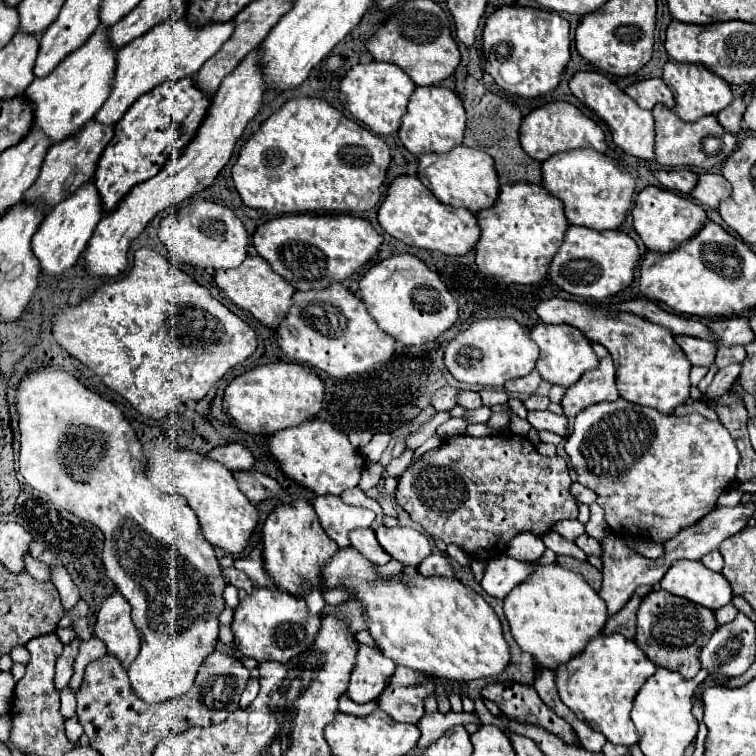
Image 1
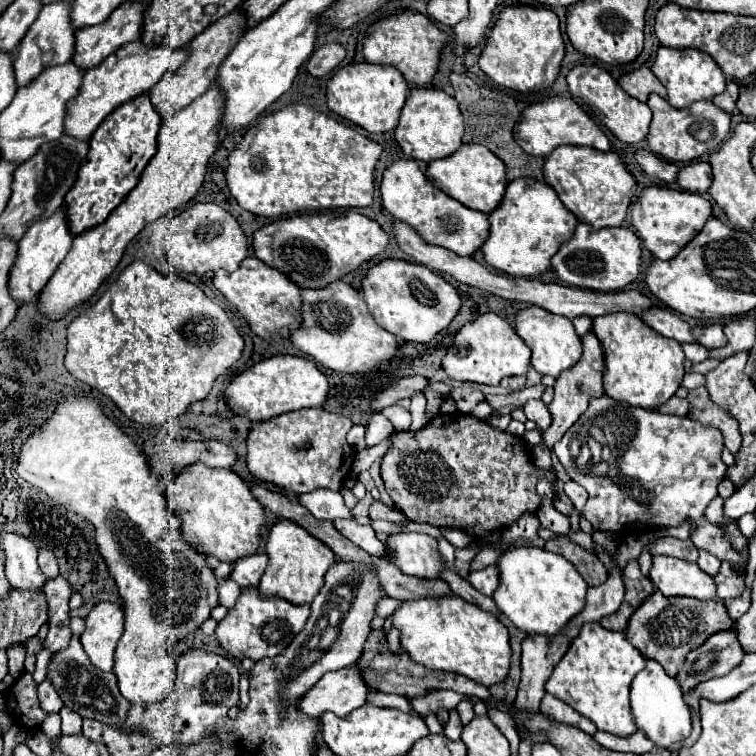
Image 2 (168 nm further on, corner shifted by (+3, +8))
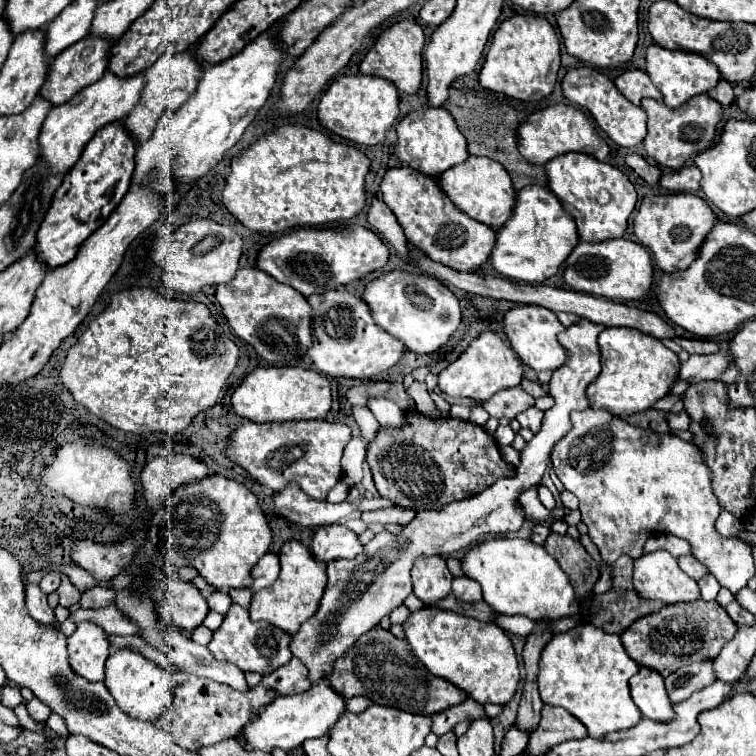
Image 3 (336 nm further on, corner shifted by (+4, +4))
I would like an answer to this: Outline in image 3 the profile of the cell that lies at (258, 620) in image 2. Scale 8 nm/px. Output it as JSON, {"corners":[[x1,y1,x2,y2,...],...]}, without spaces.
{"corners":[[231,605,223,625,213,633,213,639,207,647,217,661,233,663,241,671,255,671,255,673,267,675,267,673,273,673,277,667,289,663,291,659,289,641,291,641,291,635,287,635,285,631,269,625,267,621,251,621,247,609,243,609,241,605]]}

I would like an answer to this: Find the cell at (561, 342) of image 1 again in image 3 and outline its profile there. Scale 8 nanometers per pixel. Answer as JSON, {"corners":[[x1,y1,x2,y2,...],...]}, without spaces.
{"corners":[[517,305,513,309,509,309,503,317,503,331,507,341,511,343,513,351,519,355,519,359,535,369,535,371,555,371,557,367,561,367,567,361,567,353,565,349,561,349,559,341,557,341,557,333,565,329,557,315,545,307,537,307,537,305]]}

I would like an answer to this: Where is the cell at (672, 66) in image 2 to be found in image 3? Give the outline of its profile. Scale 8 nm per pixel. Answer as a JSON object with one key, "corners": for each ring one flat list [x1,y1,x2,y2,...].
{"corners":[[653,43,653,45,647,47,647,57,645,59,647,59,647,69,645,71,651,77,653,85,661,91,663,103,667,107,681,107,691,97,707,93,709,89,713,89,721,79,719,69,713,63,709,63,707,57,703,57,699,53,681,51,681,49,669,51,669,49,663,49,661,45]]}

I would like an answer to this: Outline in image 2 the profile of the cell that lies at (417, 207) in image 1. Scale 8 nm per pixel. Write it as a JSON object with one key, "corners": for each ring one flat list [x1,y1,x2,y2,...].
{"corners":[[400,159,392,163,382,175,382,207,398,221,414,227,414,231,430,245,446,247,458,255,472,255,488,237,488,217,482,211,472,211,470,207,446,197,438,187,426,179,422,167,414,159]]}

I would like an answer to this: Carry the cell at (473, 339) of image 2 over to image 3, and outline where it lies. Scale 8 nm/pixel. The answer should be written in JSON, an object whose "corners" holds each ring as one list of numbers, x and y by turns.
{"corners":[[485,331,477,339,473,339,469,349,457,361,453,361,447,369,439,373,437,387,441,389,441,393,449,397,459,397,459,399,467,397,477,403,485,403,497,391,517,387,521,383,521,375,523,375,523,365,517,353,511,349,509,341,505,341,497,333]]}

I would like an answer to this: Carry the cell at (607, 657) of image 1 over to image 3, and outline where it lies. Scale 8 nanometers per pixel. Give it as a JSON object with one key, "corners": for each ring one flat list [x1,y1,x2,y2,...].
{"corners":[[581,623,565,633,555,633,545,645,537,683,543,703,567,709,587,727,589,737,599,739,639,723,641,711,629,695,629,679,637,671,639,665,625,653,617,635,597,629,593,623]]}

